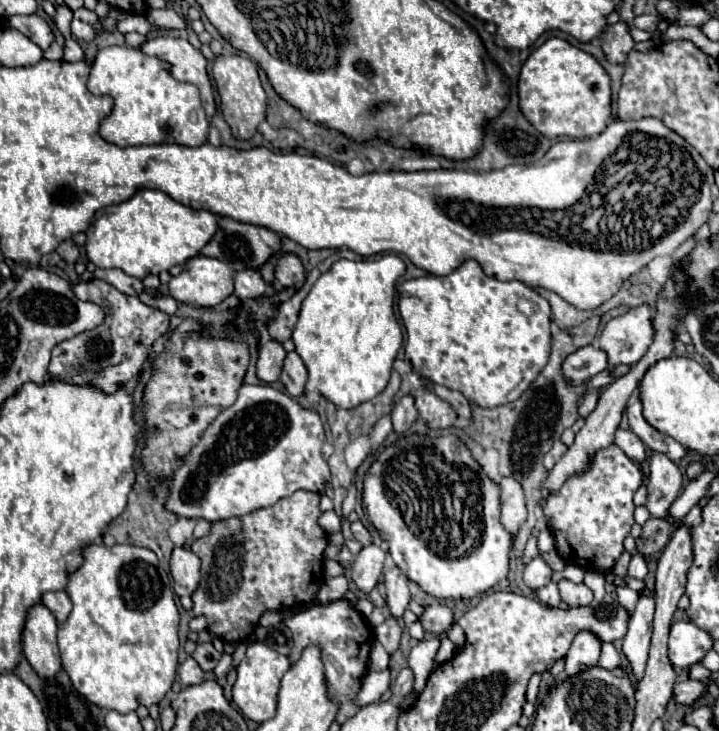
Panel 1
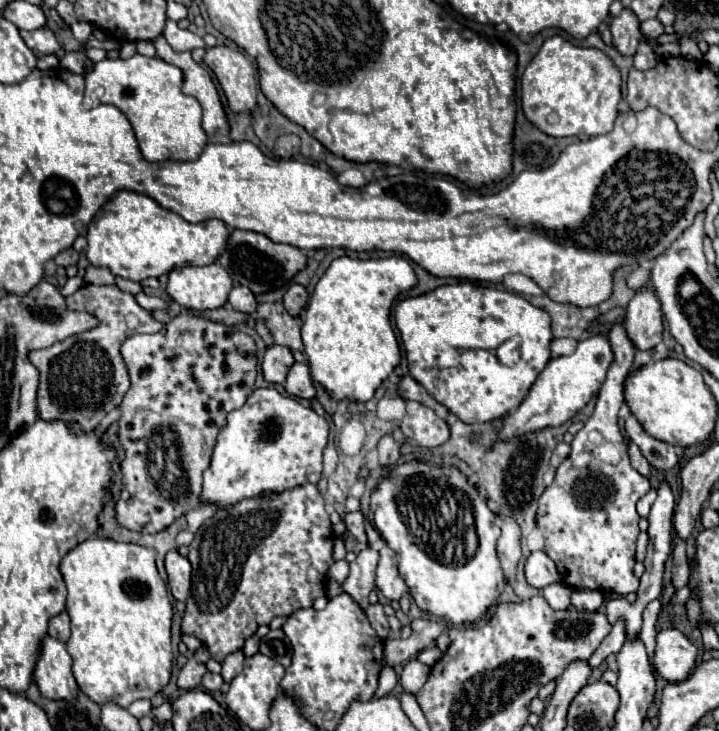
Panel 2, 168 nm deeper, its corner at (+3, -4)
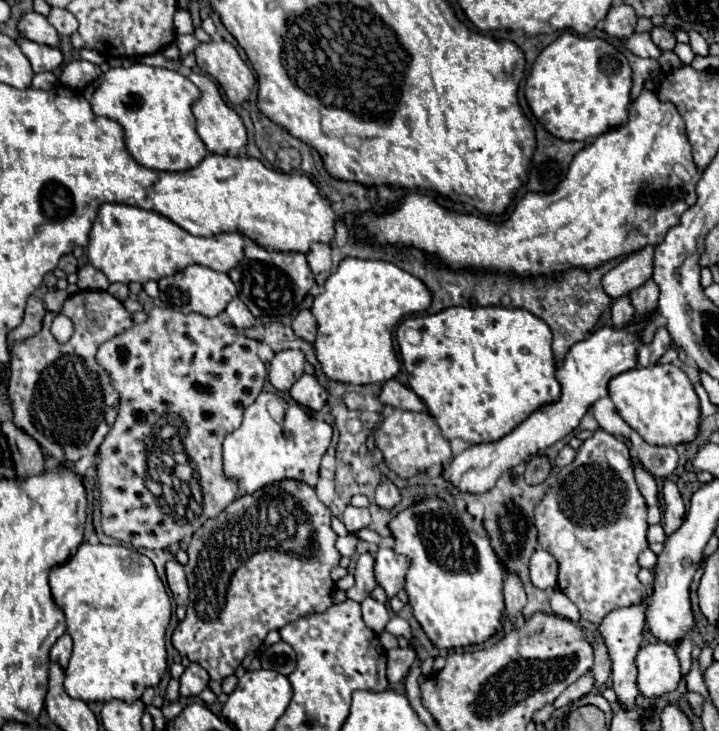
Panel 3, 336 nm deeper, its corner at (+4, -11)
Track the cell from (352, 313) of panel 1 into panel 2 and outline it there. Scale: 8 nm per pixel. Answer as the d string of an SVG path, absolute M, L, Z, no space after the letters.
M342 256L318 280L306 306L302 342L312 380L334 400L368 402L376 388L400 364L400 346L390 326L390 308L396 296L414 284L412 266L400 256L378 260Z

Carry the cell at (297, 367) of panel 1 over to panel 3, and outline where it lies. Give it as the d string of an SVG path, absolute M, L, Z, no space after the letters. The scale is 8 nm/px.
M303 375L293 387L291 387L291 397L299 403L299 405L305 405L313 411L321 411L323 405L327 403L327 397L329 397L329 391L319 385L319 381L311 375Z

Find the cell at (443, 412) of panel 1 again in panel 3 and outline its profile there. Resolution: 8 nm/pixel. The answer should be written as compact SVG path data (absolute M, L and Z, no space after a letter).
M391 409L375 431L375 447L381 451L385 465L401 479L409 479L417 473L423 473L433 465L445 467L453 459L449 441L443 439L439 425L427 411L413 413L403 409Z

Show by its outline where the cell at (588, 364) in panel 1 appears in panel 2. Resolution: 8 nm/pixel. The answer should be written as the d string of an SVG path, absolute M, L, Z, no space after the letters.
M598 334L588 340L580 340L574 354L550 360L548 366L544 368L544 372L540 372L536 384L532 386L530 394L520 404L520 408L516 408L516 412L510 412L508 416L504 416L502 428L500 428L500 438L510 440L524 432L540 430L546 426L558 426L558 424L570 420L600 390L612 358L614 356L612 356L608 338Z

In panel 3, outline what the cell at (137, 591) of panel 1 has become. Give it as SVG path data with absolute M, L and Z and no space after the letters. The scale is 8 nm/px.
M81 543L77 553L57 565L51 573L49 573L49 585L51 585L51 595L53 595L53 601L57 603L57 607L63 611L65 615L65 621L67 621L67 633L71 635L73 639L73 655L71 655L71 661L65 669L65 691L73 697L73 699L81 699L81 701L111 701L111 699L121 699L121 701L127 701L127 703L133 703L137 701L143 691L147 687L155 687L163 673L167 671L167 651L165 651L165 631L167 631L167 625L169 625L169 619L172 616L172 602L163 585L163 581L159 579L157 571L155 571L155 565L151 563L149 557L141 555L139 551L133 551L129 547L123 547L123 545L91 545L91 543Z

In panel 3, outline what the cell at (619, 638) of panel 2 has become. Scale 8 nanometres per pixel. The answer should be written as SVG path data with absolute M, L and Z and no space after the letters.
M589 671L589 673L585 673L583 677L579 677L571 687L567 687L567 689L555 699L553 707L555 707L555 709L563 709L563 707L567 707L569 703L573 703L575 699L581 699L583 695L587 695L591 689L593 689L593 677L591 677L591 671Z

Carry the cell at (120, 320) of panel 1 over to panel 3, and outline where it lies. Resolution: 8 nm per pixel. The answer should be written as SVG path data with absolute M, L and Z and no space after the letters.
M77 291L71 295L63 305L63 315L67 315L73 325L75 333L73 337L61 345L53 339L49 327L57 313L47 313L43 317L43 327L37 335L23 339L19 343L11 345L11 377L9 377L9 399L11 399L11 411L15 419L15 427L31 435L39 447L47 453L47 457L59 465L73 465L85 455L95 455L99 445L103 443L105 435L113 427L117 419L117 407L119 407L119 393L111 387L109 375L103 371L103 367L95 361L95 353L101 343L107 339L119 335L121 331L129 329L133 325L129 311L123 307L119 299L115 299L107 291Z

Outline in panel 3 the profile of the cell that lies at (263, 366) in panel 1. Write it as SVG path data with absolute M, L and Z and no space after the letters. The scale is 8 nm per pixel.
M297 349L281 351L269 363L269 381L279 391L289 391L293 383L303 375L305 355Z

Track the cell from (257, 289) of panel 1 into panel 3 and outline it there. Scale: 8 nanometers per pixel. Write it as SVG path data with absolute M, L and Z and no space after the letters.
M235 297L229 305L227 305L227 309L225 309L225 319L233 325L233 327L237 327L237 329L249 329L249 327L253 327L255 325L255 317L251 315L251 311L245 307L245 303L239 299L239 297Z

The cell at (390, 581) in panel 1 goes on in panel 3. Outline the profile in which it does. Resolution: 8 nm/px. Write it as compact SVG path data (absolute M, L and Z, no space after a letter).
M379 549L375 553L375 577L389 597L397 595L399 589L403 589L407 569L407 559L403 555L397 555L393 549Z

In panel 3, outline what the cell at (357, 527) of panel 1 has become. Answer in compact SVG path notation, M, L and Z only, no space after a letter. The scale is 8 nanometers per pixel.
M347 505L341 521L345 523L347 531L357 531L357 529L363 529L363 527L369 527L371 525L371 515L369 515L369 509L367 507Z

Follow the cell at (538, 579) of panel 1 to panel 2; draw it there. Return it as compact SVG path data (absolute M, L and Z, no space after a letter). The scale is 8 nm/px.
M532 552L526 558L524 574L526 574L526 582L534 588L544 588L560 580L556 564L544 552Z

